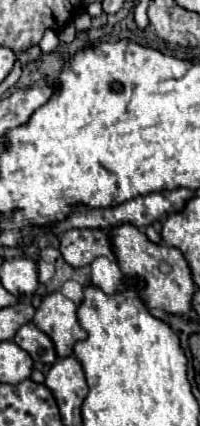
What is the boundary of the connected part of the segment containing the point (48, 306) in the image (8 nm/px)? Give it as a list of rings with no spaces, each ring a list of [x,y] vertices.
[[[53,292],[43,298],[41,306],[35,312],[33,324],[43,330],[47,336],[51,336],[57,356],[69,356],[73,350],[73,344],[77,340],[85,340],[87,332],[81,328],[77,320],[77,306],[69,298],[65,298],[61,292]]]

